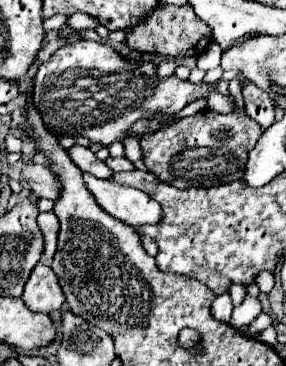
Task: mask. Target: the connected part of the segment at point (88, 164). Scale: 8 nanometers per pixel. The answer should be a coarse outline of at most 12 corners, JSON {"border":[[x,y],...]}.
{"border":[[73,145],[71,161],[85,173],[109,179],[113,173],[89,147]]}

